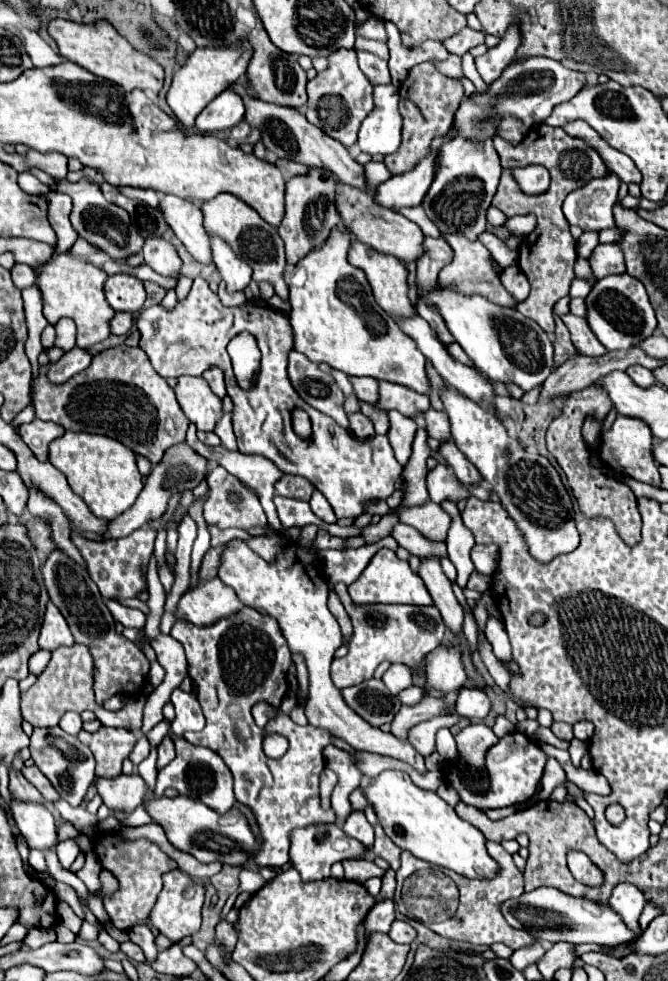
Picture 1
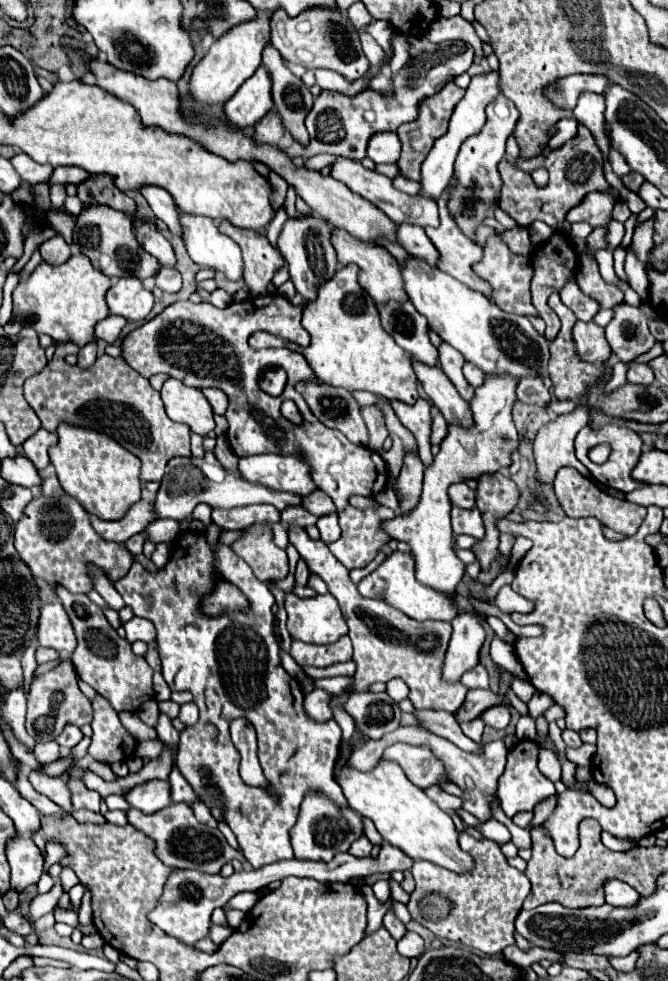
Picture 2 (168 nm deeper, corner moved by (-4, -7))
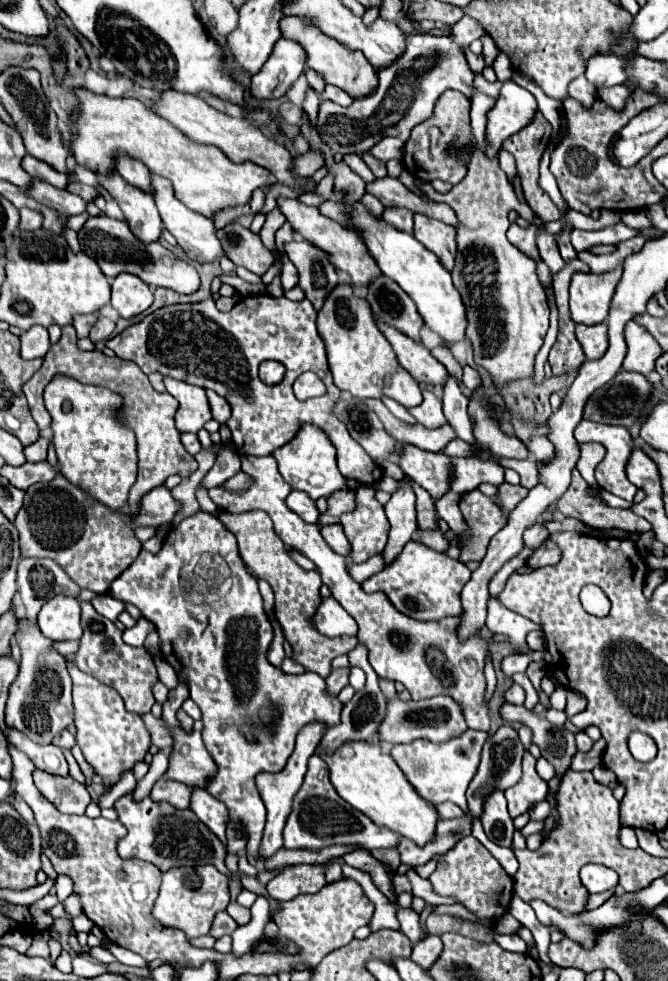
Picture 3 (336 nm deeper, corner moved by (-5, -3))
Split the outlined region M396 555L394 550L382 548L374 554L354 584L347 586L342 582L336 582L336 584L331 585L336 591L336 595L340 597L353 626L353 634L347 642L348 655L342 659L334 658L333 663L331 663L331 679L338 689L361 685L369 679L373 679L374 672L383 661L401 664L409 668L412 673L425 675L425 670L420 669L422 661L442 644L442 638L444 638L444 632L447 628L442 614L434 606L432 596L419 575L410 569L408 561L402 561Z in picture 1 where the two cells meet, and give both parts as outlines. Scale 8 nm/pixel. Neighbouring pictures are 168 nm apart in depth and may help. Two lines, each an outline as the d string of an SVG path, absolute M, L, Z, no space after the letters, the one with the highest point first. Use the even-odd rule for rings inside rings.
M382 548L369 561L354 584L347 586L352 602L364 604L408 604L417 606L434 606L430 592L419 575L410 569L408 561L398 559L394 550Z
M336 582L331 587L340 597L353 626L353 634L347 642L348 655L342 659L334 658L331 663L331 679L335 687L346 689L373 679L374 672L383 661L401 664L412 673L425 675L420 665L430 652L442 644L447 628L437 607L380 603L357 605L352 602L346 584Z

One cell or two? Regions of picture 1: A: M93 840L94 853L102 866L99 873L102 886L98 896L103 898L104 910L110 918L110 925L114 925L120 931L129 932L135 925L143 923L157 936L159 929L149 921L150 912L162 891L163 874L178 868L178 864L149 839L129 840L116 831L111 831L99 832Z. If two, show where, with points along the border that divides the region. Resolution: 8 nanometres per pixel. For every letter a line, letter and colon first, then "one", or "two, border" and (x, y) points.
A: two, border (102, 870), (108, 871), (118, 884), (117, 889), (107, 893), (103, 898)

